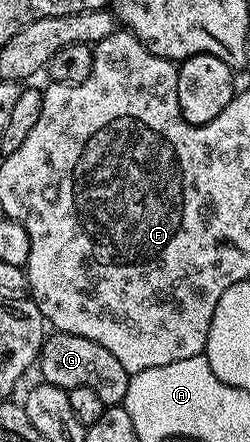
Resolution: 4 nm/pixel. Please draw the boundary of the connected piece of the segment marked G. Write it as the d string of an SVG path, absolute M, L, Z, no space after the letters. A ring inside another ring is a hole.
M59 331L46 335L39 357L40 368L40 379L44 383L66 390L87 387L95 390L107 406L117 406L124 401L131 375L127 370L123 370L123 365L111 355L111 350L103 350L99 342L91 342L91 338L79 338L79 334Z

